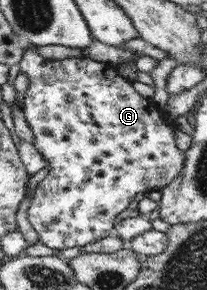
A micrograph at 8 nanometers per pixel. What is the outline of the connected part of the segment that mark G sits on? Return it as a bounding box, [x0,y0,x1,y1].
[18,43,185,250]

